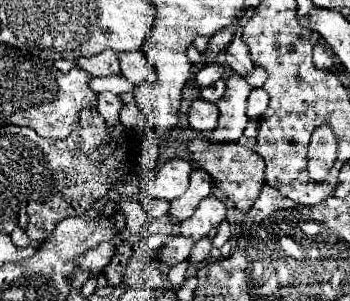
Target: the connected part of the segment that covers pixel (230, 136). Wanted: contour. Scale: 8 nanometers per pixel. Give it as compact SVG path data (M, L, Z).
M234 74L228 78L224 98L220 98L218 102L218 110L220 110L218 124L208 136L210 142L238 142L238 138L242 136L248 124L246 98L250 90L252 88L242 78Z

